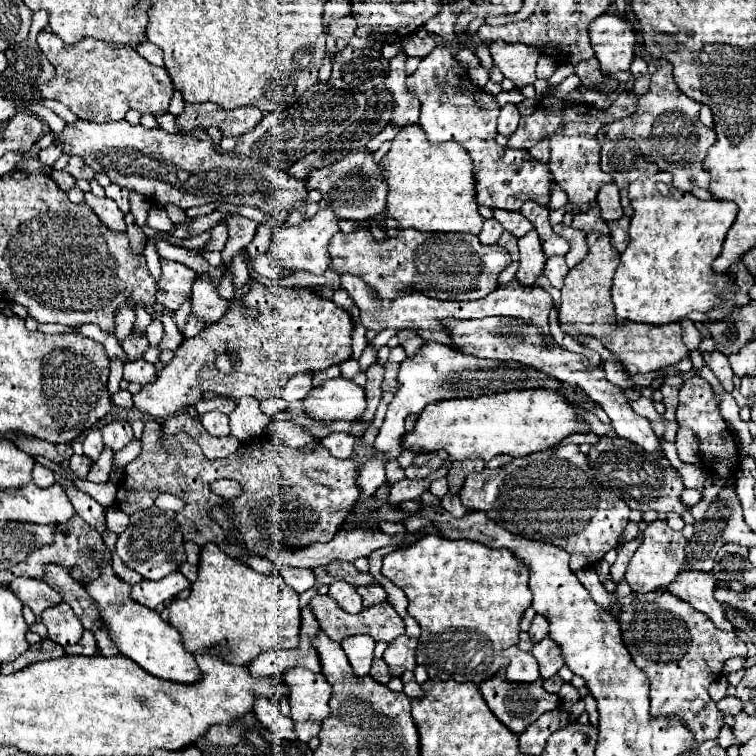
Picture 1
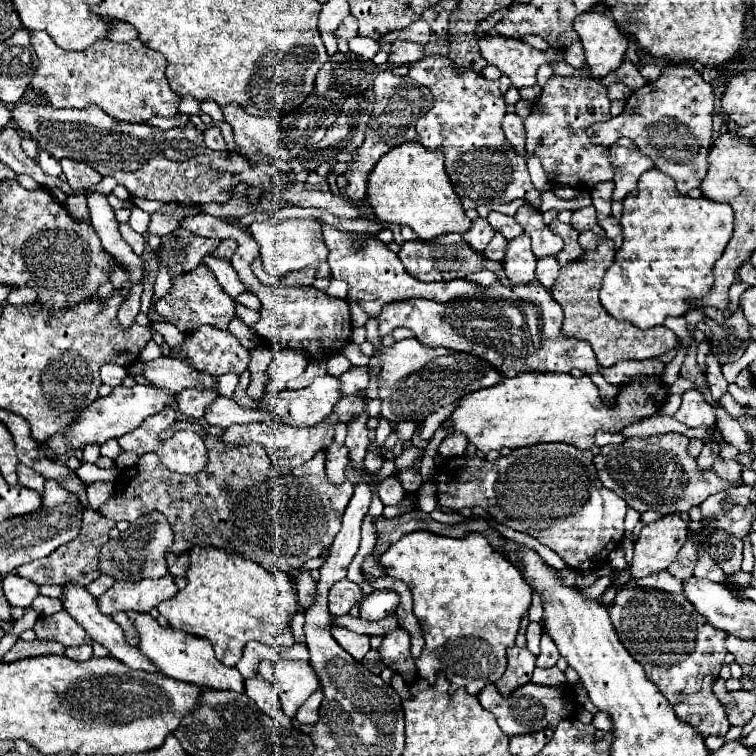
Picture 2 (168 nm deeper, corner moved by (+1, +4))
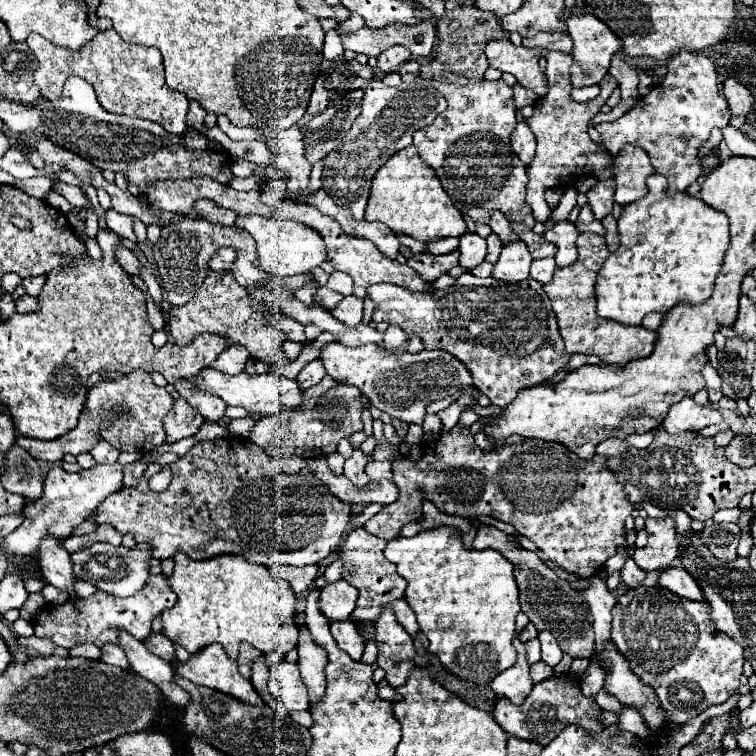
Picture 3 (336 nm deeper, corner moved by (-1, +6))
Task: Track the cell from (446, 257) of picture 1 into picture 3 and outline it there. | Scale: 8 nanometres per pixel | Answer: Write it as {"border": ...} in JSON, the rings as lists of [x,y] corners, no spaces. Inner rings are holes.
{"border":[[[459,251],[447,253],[447,255],[433,255],[433,253],[421,253],[407,259],[407,265],[415,269],[425,281],[435,281],[443,273],[447,273],[451,267],[455,267],[459,261]]]}

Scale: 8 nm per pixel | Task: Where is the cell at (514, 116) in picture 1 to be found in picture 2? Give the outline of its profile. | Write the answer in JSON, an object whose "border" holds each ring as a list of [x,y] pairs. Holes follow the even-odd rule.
{"border":[[[505,113],[505,117],[503,117],[503,131],[505,131],[509,143],[515,147],[517,153],[519,153],[519,149],[525,149],[523,119],[517,113]]]}

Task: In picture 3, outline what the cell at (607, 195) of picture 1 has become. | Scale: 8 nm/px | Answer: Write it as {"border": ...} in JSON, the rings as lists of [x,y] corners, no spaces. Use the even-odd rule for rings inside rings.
{"border":[[[605,179],[605,181],[599,181],[595,187],[589,189],[587,193],[587,199],[589,199],[589,205],[593,209],[593,215],[601,221],[605,215],[611,213],[613,209],[613,193],[615,193],[615,181],[613,179]]]}

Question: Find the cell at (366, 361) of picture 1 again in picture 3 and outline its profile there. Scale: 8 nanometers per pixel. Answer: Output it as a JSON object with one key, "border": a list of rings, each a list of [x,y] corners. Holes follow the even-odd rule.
{"border":[[[463,273],[451,287],[433,293],[417,293],[389,283],[377,283],[367,289],[367,297],[371,297],[375,303],[373,311],[375,323],[387,321],[391,325],[397,325],[407,335],[417,335],[423,341],[425,349],[437,347],[457,357],[471,373],[473,385],[483,395],[487,395],[489,401],[497,407],[509,405],[509,401],[515,399],[519,389],[547,381],[569,361],[569,355],[563,353],[563,343],[557,329],[557,319],[551,311],[549,297],[545,295],[543,285],[533,279],[507,283],[507,281],[497,281],[493,277],[483,279],[471,273]]]}

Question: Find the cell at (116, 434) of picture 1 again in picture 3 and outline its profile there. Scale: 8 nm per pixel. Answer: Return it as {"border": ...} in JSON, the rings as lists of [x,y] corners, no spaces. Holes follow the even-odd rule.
{"border":[[[99,441],[89,453],[93,455],[97,463],[115,463],[119,457],[119,451],[113,445],[109,445],[107,441]]]}

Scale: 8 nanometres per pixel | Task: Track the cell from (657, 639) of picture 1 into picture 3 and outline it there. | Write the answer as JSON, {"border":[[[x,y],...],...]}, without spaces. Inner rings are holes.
{"border":[[[637,587],[621,595],[611,613],[613,645],[629,661],[633,673],[637,673],[637,677],[641,677],[645,685],[655,689],[659,705],[667,713],[665,717],[669,717],[669,723],[687,723],[707,707],[725,703],[737,691],[741,667],[745,661],[743,649],[731,637],[725,637],[725,633],[715,629],[711,621],[711,609],[705,601],[689,601],[661,587]]]}

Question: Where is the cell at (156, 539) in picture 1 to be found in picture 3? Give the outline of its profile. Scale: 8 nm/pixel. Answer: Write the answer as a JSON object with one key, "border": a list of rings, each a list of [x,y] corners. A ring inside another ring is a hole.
{"border":[[[93,543],[91,547],[71,553],[73,575],[81,581],[89,581],[99,591],[105,591],[115,597],[129,597],[145,585],[149,577],[149,565],[147,565],[149,557],[151,557],[151,549],[147,543],[137,543],[133,549],[113,547],[107,543]]]}

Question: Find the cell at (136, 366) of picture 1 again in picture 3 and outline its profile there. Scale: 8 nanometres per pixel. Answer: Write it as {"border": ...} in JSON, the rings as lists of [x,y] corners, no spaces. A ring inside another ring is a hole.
{"border":[[[207,367],[207,369],[201,369],[195,377],[191,377],[191,381],[197,381],[197,387],[201,391],[215,393],[227,405],[239,405],[247,409],[249,413],[271,415],[271,413],[281,413],[281,411],[295,411],[301,405],[301,389],[297,387],[297,381],[277,375],[275,371],[269,371],[263,375],[249,375],[245,371],[239,375],[227,375],[227,373]]]}

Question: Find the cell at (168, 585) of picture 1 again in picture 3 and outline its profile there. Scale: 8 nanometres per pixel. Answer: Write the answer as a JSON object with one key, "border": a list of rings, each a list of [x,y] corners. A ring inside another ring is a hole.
{"border":[[[151,575],[149,581],[143,585],[141,591],[137,591],[131,597],[113,597],[103,591],[95,591],[87,599],[77,601],[65,601],[61,605],[47,605],[43,611],[33,619],[35,635],[37,637],[49,637],[59,647],[75,647],[83,643],[93,643],[97,647],[103,647],[105,643],[119,645],[119,631],[131,633],[135,639],[143,641],[151,633],[151,623],[157,615],[161,615],[165,609],[173,607],[177,601],[175,593],[167,585],[167,579],[163,575]]]}

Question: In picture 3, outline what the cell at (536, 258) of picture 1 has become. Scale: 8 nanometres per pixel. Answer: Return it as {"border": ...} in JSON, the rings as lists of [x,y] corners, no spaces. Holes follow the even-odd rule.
{"border":[[[521,241],[503,245],[501,255],[499,255],[497,263],[493,265],[491,277],[501,279],[501,281],[523,281],[529,277],[531,261],[533,259]]]}

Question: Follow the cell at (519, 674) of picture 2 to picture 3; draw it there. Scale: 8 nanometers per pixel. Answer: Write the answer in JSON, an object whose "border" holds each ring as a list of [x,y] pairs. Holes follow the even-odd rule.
{"border":[[[519,653],[517,663],[511,669],[499,673],[489,685],[499,697],[507,697],[511,703],[521,705],[533,689],[533,681],[529,677],[529,663],[527,663],[525,653]]]}

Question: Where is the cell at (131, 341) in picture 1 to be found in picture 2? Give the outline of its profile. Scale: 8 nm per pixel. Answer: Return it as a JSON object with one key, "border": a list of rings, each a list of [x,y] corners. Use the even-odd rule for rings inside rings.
{"border":[[[133,285],[131,287],[131,293],[129,297],[123,301],[123,305],[119,307],[117,311],[117,321],[123,329],[127,329],[129,325],[135,323],[135,317],[139,313],[139,301],[141,301],[141,295],[143,295],[143,287],[141,285]]]}

